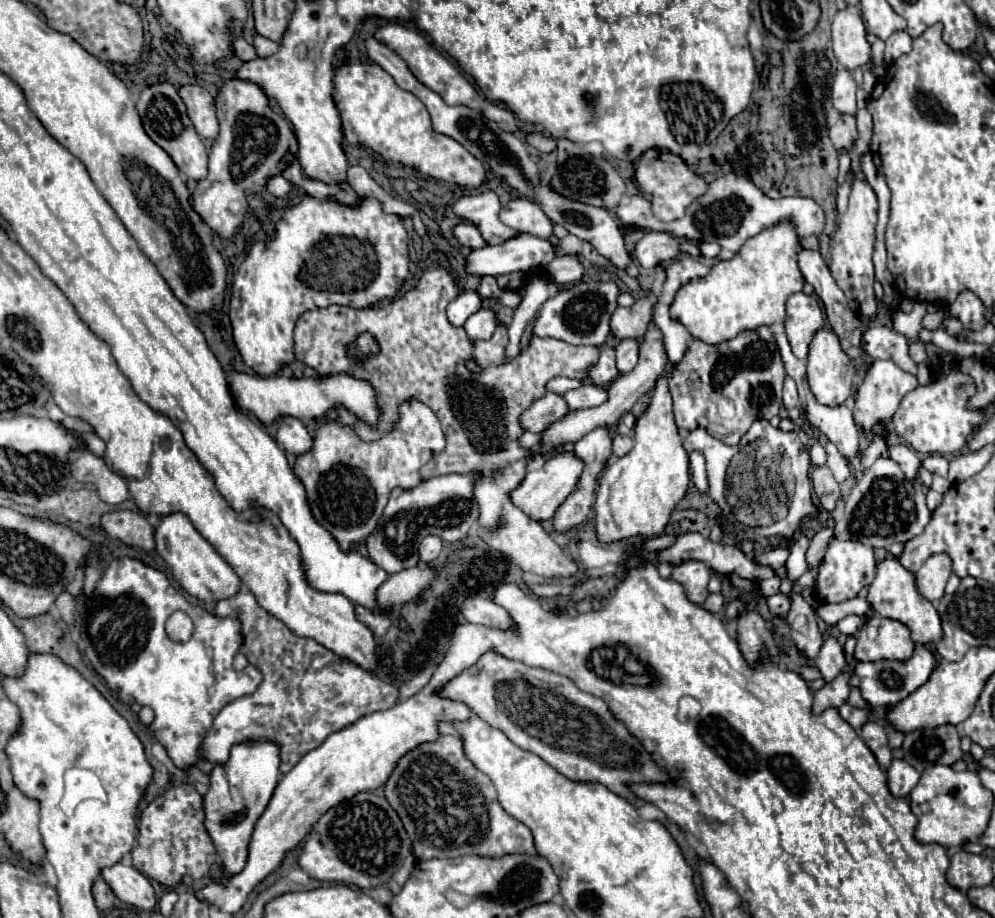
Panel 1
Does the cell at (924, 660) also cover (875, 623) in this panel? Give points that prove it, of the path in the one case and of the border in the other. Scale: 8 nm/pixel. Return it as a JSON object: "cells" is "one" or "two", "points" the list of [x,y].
{"cells":"two","points":[[856,662],[874,662],[881,661],[884,659],[906,661],[906,659],[909,659],[912,656],[913,650],[915,649],[915,644]]}

